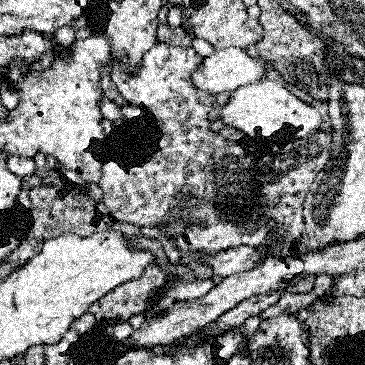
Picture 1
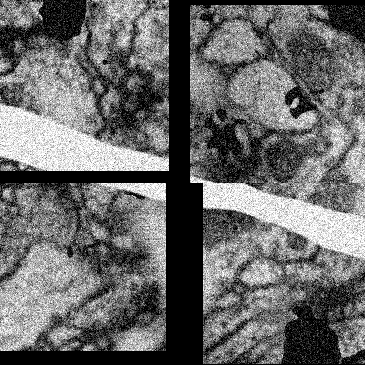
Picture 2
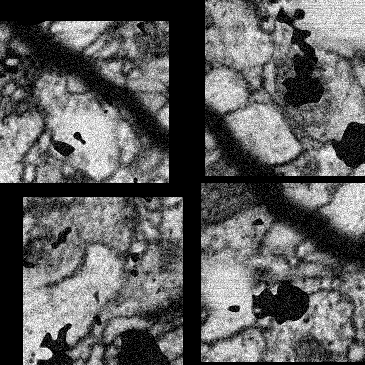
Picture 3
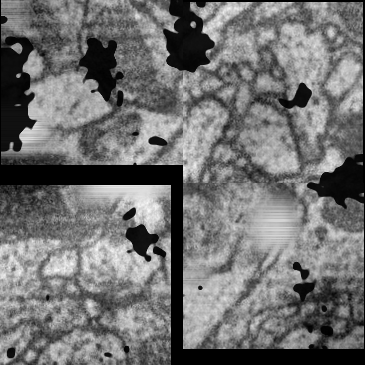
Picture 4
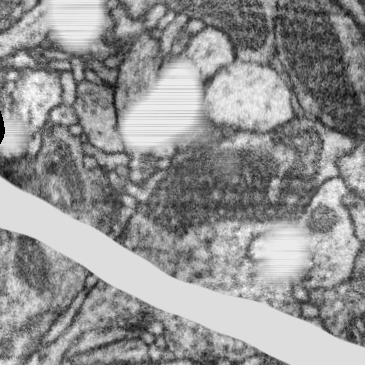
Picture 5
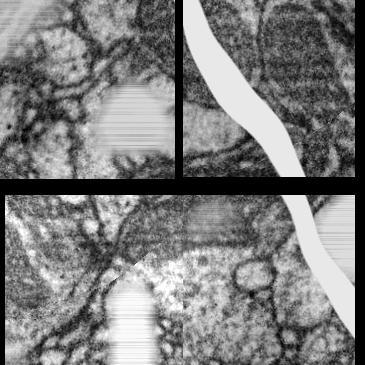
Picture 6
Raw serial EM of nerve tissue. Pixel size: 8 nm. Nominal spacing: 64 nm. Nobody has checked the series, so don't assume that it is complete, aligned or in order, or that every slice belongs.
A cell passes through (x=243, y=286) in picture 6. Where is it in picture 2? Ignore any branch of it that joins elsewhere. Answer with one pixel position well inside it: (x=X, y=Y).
(x=264, y=272)

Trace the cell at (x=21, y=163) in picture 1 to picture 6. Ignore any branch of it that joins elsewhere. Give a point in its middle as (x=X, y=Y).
(x=16, y=150)

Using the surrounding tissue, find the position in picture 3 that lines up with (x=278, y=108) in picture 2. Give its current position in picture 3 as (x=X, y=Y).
(x=268, y=146)

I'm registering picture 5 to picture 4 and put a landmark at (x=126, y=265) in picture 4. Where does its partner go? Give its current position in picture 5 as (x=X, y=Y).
(x=328, y=244)

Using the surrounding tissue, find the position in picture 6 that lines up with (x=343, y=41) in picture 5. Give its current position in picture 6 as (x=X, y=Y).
(x=330, y=52)

